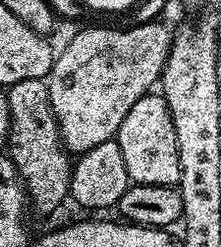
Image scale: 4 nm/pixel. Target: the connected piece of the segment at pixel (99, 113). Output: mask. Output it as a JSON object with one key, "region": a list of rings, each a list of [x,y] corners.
{"region":[[[155,19],[143,23],[133,23],[129,29],[84,29],[76,33],[64,45],[64,50],[55,54],[52,70],[46,78],[50,107],[60,128],[60,138],[69,154],[79,155],[98,147],[98,143],[113,140],[122,127],[122,119],[147,93],[153,92],[164,71],[164,64],[172,46],[173,30],[163,25],[163,20]]]}

